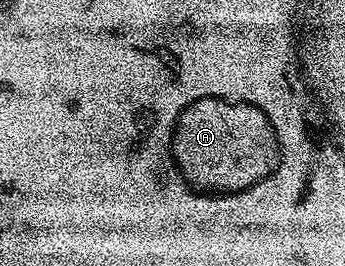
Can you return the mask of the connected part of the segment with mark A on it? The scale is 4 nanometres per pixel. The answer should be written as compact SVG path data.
M209 97L197 100L180 114L174 126L173 161L186 185L202 193L229 193L276 173L281 146L267 116L254 105Z

